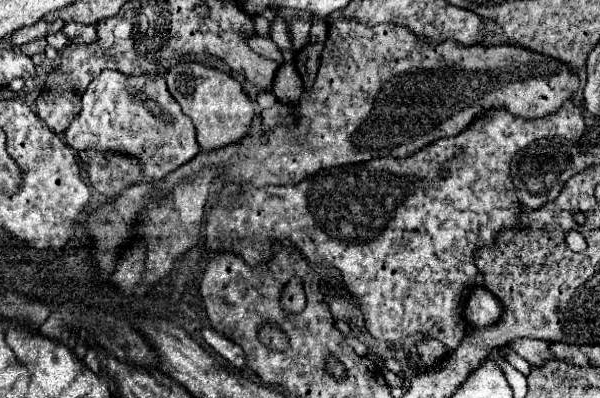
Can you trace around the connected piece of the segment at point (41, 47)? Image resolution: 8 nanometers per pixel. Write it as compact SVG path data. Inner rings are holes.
M39 38L39 40L33 40L33 42L27 42L27 44L23 44L23 46L21 46L21 50L23 50L27 56L35 56L35 54L41 54L41 52L45 52L45 46L47 46L45 38Z

